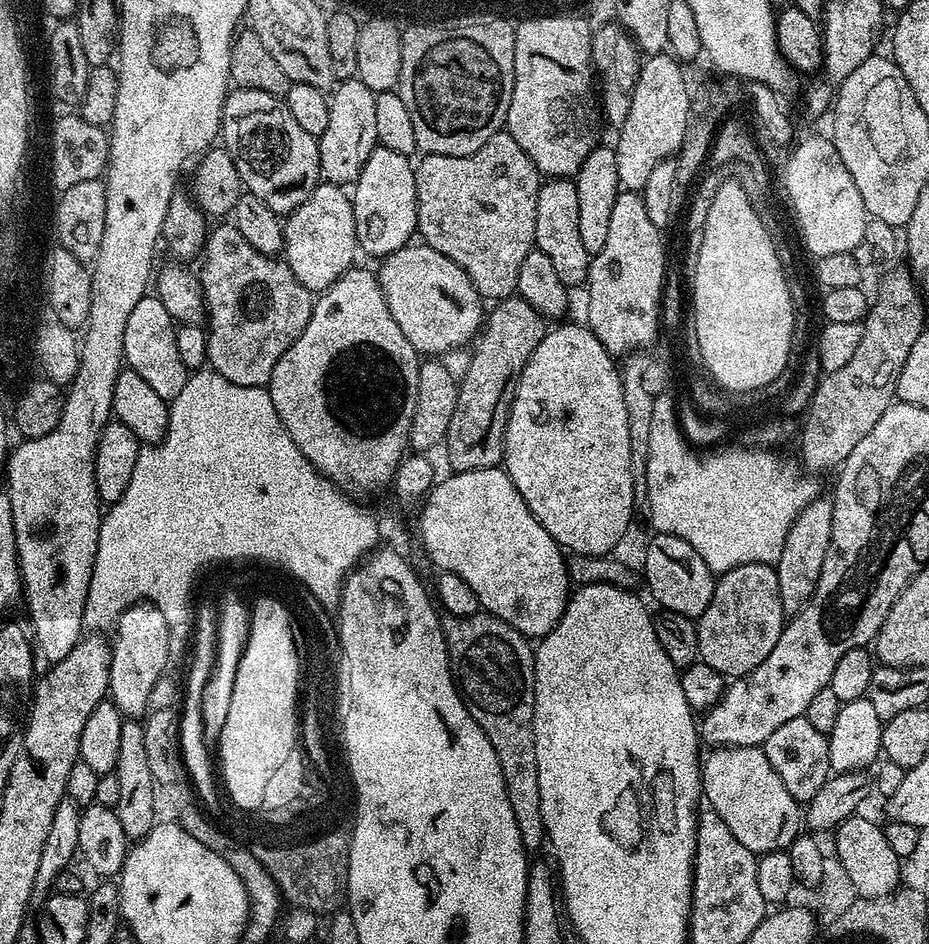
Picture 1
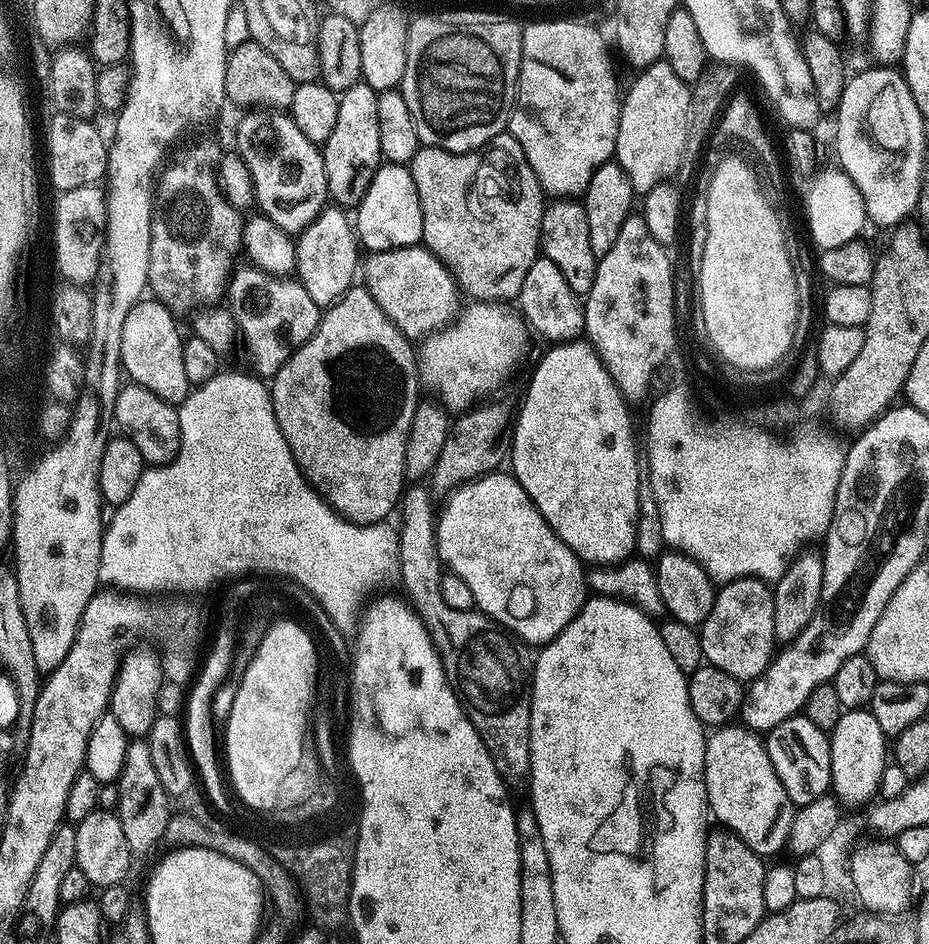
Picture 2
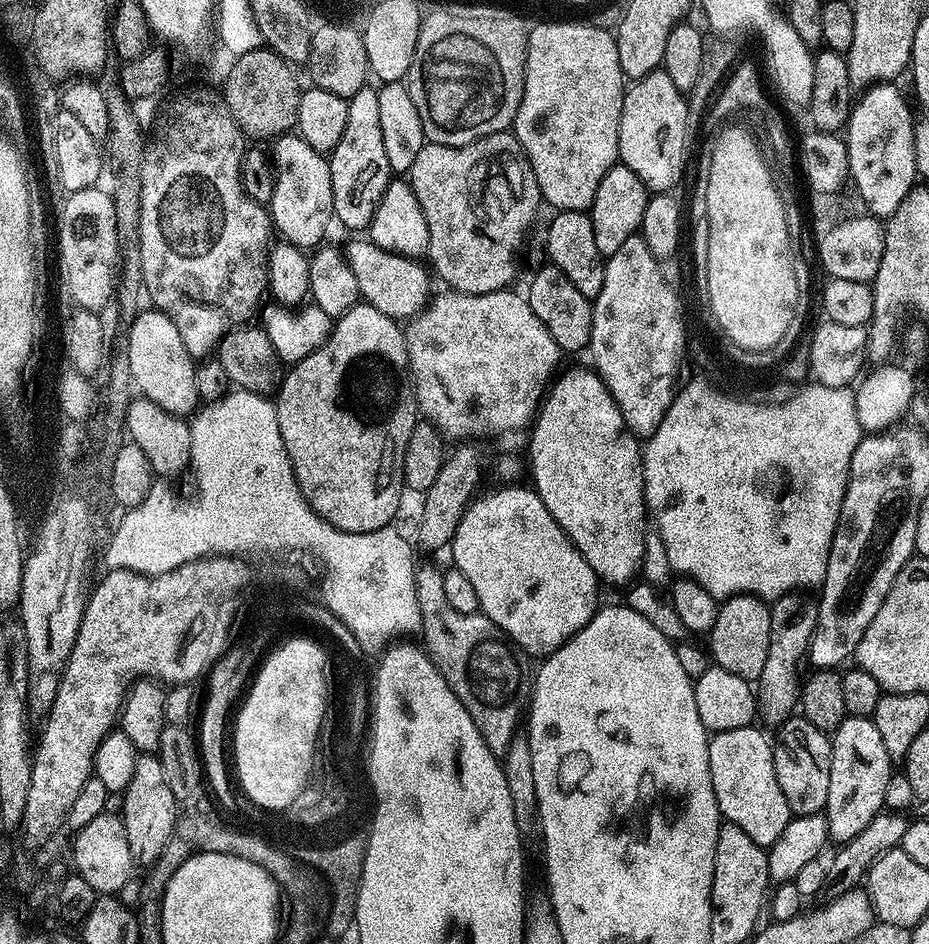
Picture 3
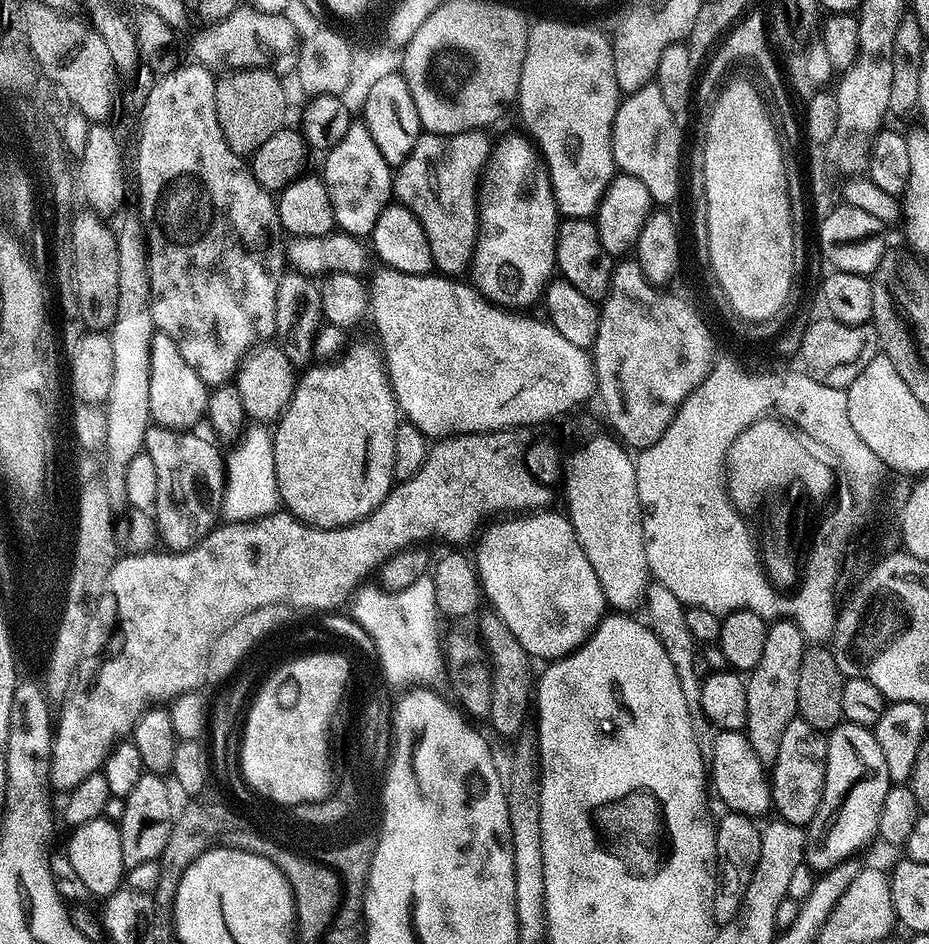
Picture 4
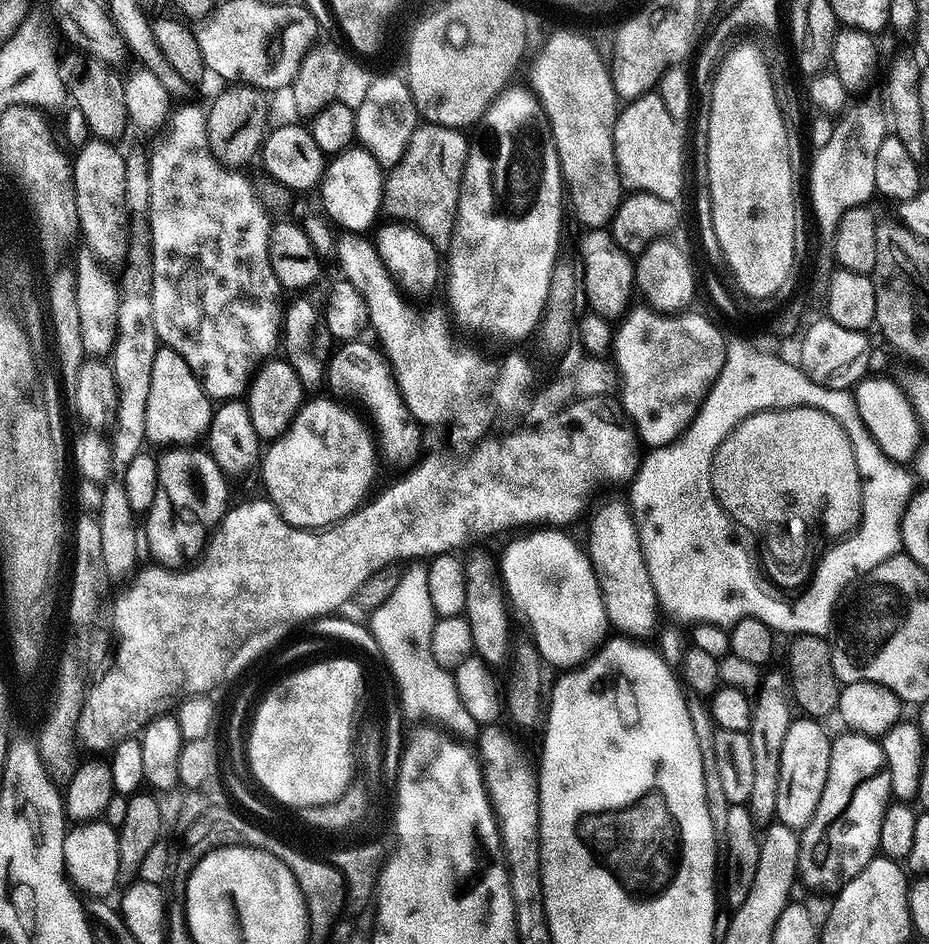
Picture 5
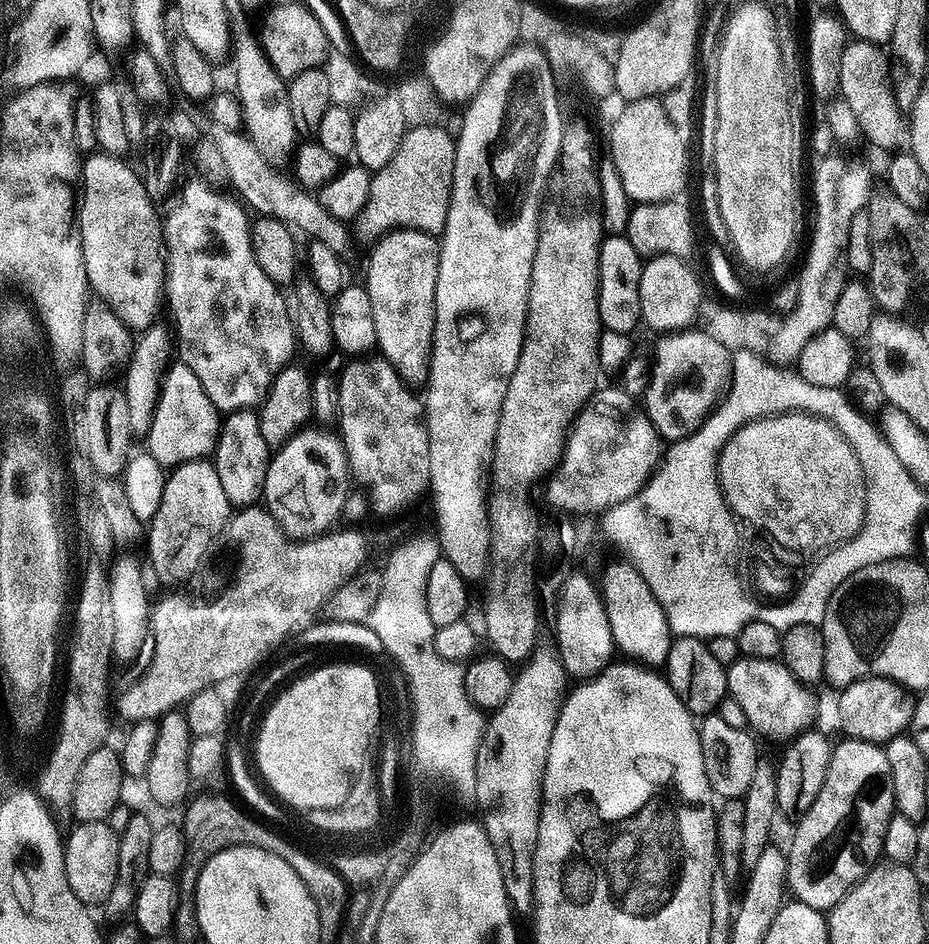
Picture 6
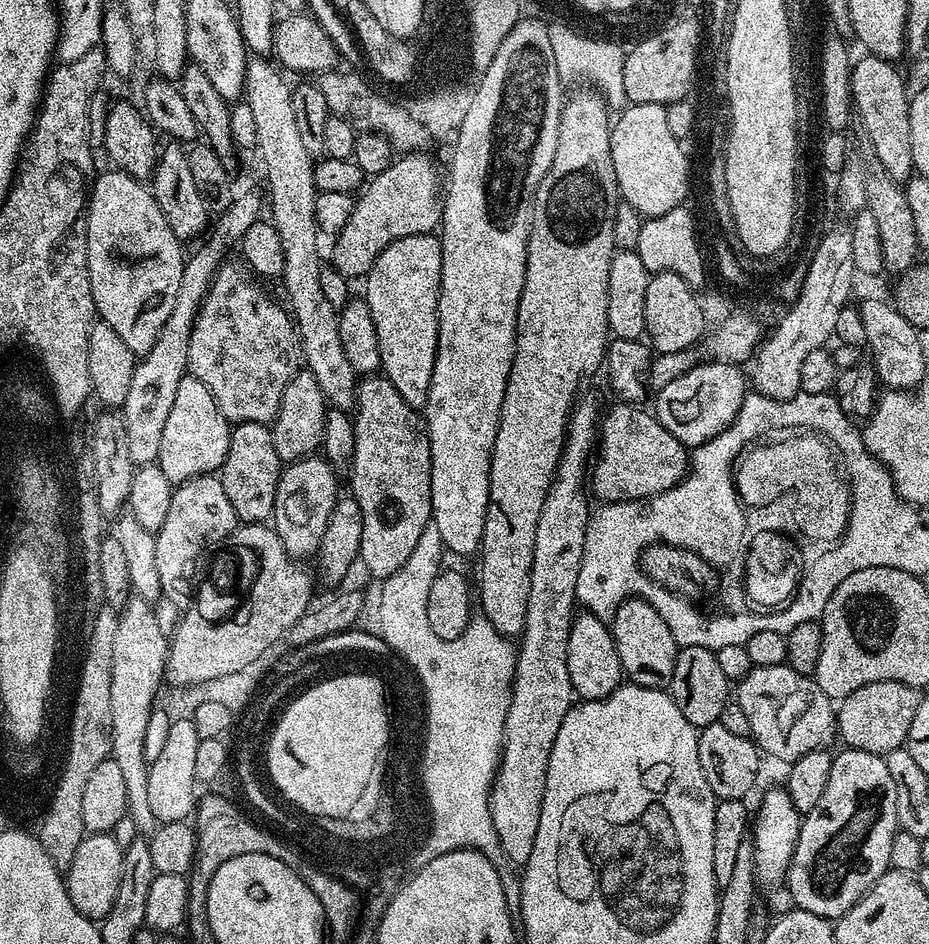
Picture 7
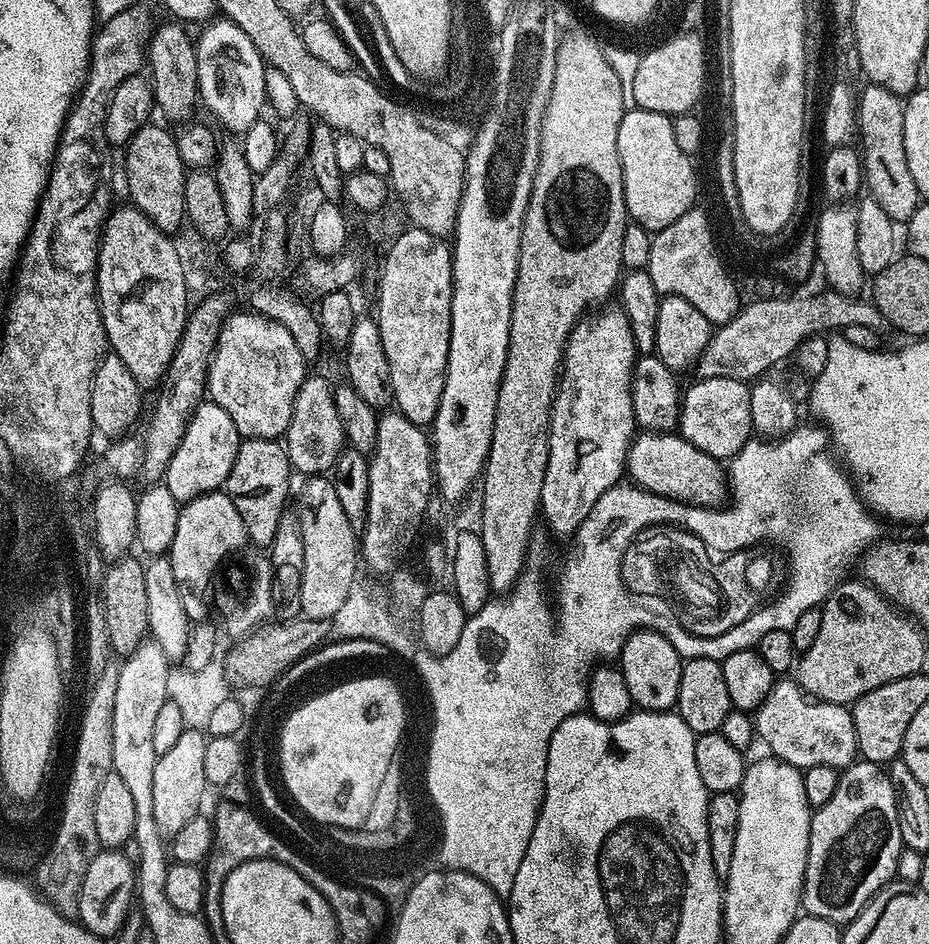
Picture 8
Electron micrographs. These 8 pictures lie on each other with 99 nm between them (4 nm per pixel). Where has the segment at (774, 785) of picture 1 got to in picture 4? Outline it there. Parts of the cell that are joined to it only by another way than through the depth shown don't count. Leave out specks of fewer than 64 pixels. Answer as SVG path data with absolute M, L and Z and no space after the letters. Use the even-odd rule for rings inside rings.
M716 732L714 756L710 761L710 788L715 799L717 796L725 804L723 807L727 811L753 818L761 818L773 811L769 773L744 732Z

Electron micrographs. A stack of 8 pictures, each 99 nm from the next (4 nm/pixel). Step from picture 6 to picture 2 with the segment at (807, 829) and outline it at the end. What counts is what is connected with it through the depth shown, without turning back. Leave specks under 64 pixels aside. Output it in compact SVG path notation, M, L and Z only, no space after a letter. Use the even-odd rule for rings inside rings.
M871 710L845 711L832 727L830 739L832 741L831 791L841 805L848 807L849 804L852 807L850 809L859 809L859 804L867 805L880 791L882 770L890 762L889 741L882 726L878 726L878 718L874 718Z

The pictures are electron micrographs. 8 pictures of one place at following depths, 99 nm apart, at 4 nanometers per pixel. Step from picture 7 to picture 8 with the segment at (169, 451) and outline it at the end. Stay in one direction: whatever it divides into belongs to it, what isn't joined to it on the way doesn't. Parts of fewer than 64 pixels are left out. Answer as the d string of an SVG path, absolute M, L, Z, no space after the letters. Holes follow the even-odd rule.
M201 402L193 409L182 440L178 442L177 449L165 468L163 484L178 502L187 502L207 492L223 489L230 474L230 466L234 466L241 439L240 431L234 426L234 418L230 418L230 414L222 410L222 406Z

